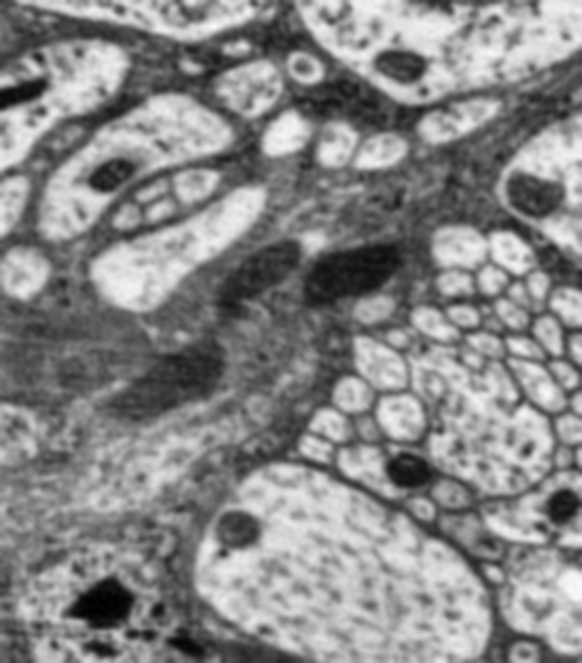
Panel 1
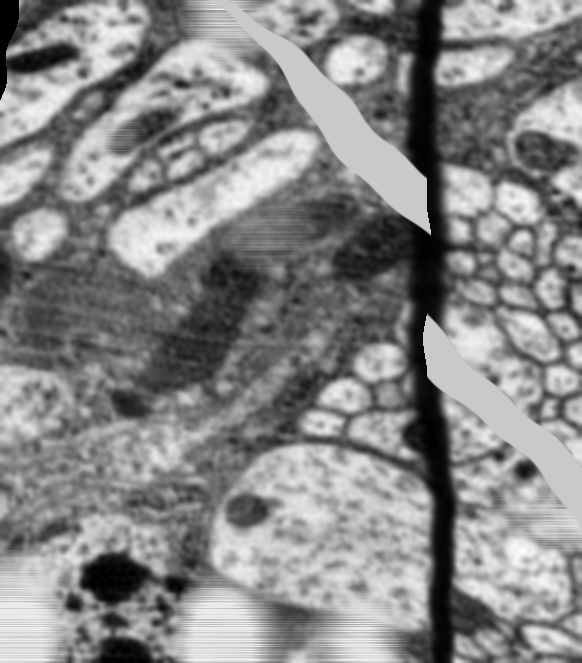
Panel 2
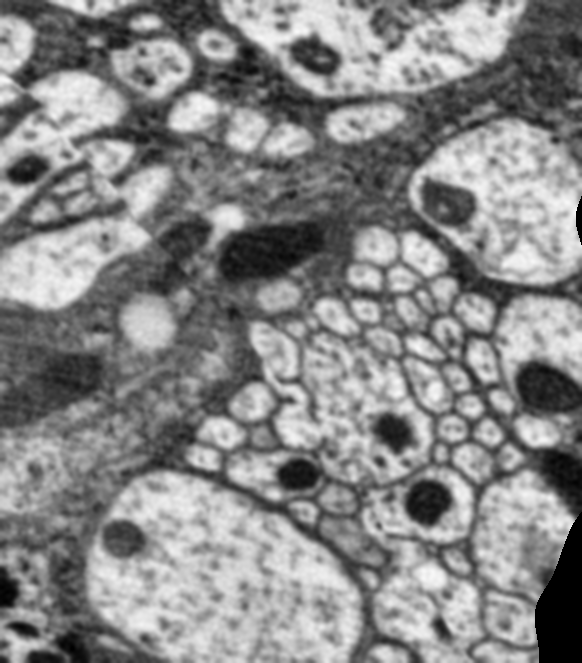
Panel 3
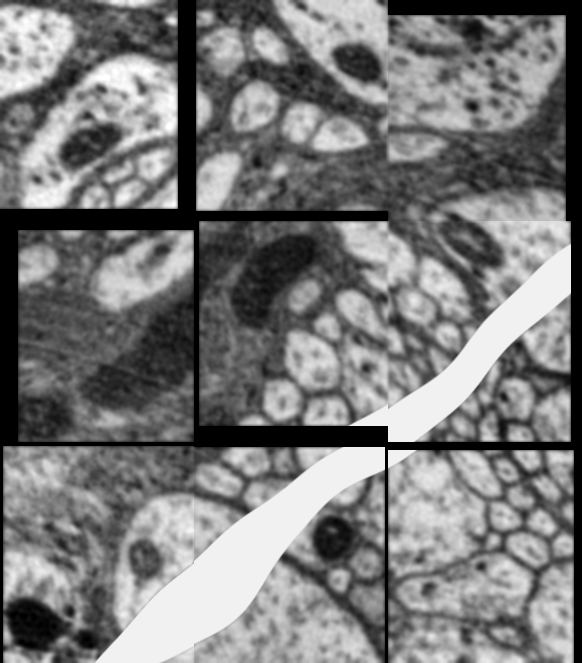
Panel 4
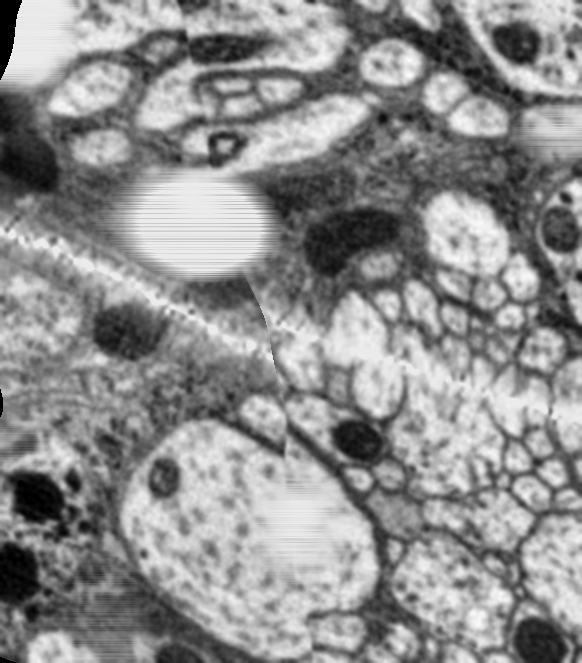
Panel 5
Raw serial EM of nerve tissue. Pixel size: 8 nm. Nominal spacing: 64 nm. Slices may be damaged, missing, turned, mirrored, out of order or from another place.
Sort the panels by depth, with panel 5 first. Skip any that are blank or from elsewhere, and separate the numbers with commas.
5, 4, 2, 1, 3

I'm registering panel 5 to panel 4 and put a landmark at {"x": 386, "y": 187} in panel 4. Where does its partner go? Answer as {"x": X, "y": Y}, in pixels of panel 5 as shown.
{"x": 499, "y": 189}

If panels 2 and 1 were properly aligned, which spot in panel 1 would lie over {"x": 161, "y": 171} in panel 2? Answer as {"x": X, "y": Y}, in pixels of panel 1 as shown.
{"x": 146, "y": 210}

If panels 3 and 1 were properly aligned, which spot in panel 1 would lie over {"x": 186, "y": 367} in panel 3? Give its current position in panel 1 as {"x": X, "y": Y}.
{"x": 290, "y": 363}

